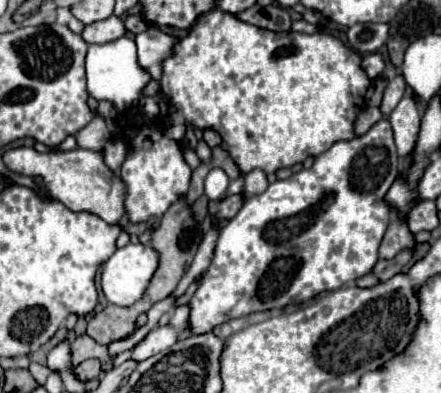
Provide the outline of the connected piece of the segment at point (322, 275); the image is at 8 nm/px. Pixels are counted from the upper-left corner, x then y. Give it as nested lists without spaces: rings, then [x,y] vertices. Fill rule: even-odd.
[[[381,119],[379,123],[375,123],[365,135],[355,137],[351,141],[337,141],[331,145],[331,149],[327,149],[325,153],[321,153],[315,163],[311,165],[311,169],[303,169],[299,173],[293,173],[289,179],[283,181],[275,181],[267,187],[267,191],[249,197],[243,207],[239,209],[239,213],[221,229],[217,247],[215,247],[215,255],[213,261],[209,265],[209,269],[205,271],[199,289],[195,291],[195,295],[191,297],[191,317],[189,317],[189,327],[193,329],[193,333],[207,333],[213,331],[215,325],[221,325],[225,321],[237,319],[237,317],[245,317],[249,313],[265,313],[265,311],[273,311],[273,309],[283,309],[283,307],[299,307],[303,303],[307,303],[311,297],[315,297],[321,291],[333,291],[339,289],[343,285],[349,285],[353,281],[357,281],[359,277],[371,273],[373,265],[377,263],[379,255],[379,243],[383,239],[383,233],[389,225],[389,207],[383,201],[389,185],[395,181],[399,173],[399,157],[397,157],[397,149],[395,149],[395,141],[393,141],[393,129],[391,123],[387,119]]]

